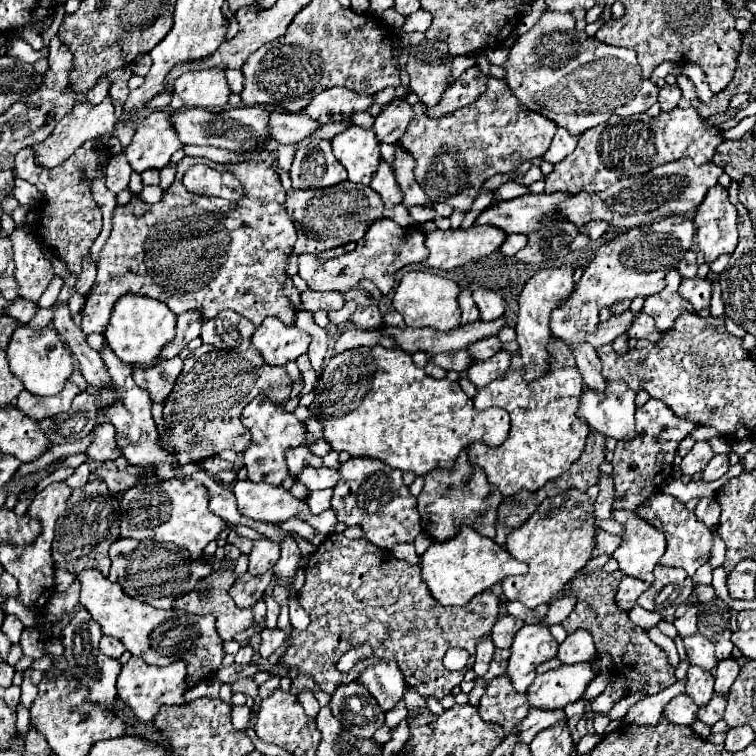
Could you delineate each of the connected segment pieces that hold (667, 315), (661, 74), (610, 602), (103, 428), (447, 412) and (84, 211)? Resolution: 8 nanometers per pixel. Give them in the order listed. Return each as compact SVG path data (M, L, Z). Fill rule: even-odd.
M671 270L667 274L667 286L665 286L665 290L661 290L659 294L649 296L645 300L645 304L643 304L643 312L655 318L655 326L661 332L671 330L675 320L683 312L695 314L695 308L691 306L691 302L687 302L687 300L683 300L679 296L679 284L681 284L681 274L677 270Z
M664 62L660 64L651 75L651 81L656 83L659 78L665 78L667 75L678 77L681 75L681 68L673 62Z
M587 570L575 574L569 594L577 598L577 604L571 616L561 626L567 630L567 634L575 630L587 630L593 636L597 652L611 656L611 672L621 674L627 680L629 694L659 694L661 690L677 682L675 668L667 662L667 654L649 640L647 632L639 626L633 626L627 612L619 610L619 606L615 604L615 594L621 578L623 574L619 570L613 574L607 574L605 570Z
M101 424L93 432L95 432L95 440L87 448L91 462L101 464L101 462L107 462L107 460L117 460L123 454L121 448L117 446L115 428L111 424Z
M355 348L343 354L337 354L327 360L323 366L327 382L319 390L311 410L319 414L319 420L325 426L325 440L333 446L335 452L349 452L351 456L377 458L397 470L411 470L417 476L425 476L435 468L453 468L461 450L469 444L483 442L487 446L501 446L509 434L509 414L503 408L489 408L479 412L473 408L471 398L461 390L459 382L447 378L435 380L417 368L411 360L411 354L399 348Z
M79 148L73 152L73 156L57 166L55 170L43 170L41 166L35 166L35 160L31 158L31 150L19 150L15 156L15 174L29 184L33 184L45 198L45 206L41 210L41 218L37 222L37 232L41 240L55 250L57 256L61 256L67 264L67 268L79 276L83 266L83 256L89 252L93 240L101 232L101 210L97 202L91 196L91 182L99 174L97 172L97 150L85 150ZM79 166L85 166L85 172L79 170Z

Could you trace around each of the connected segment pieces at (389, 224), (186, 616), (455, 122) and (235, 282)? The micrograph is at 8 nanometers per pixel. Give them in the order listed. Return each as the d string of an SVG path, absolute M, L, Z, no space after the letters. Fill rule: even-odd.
M381 218L369 226L365 236L357 242L357 248L349 254L341 254L329 260L315 256L315 254L301 254L299 276L309 284L311 290L317 290L317 292L335 290L343 294L351 290L353 286L357 286L361 280L371 280L383 294L389 294L391 288L395 286L395 274L409 264L423 262L423 258L427 258L427 248L425 248L421 230L413 226L403 228L395 224L393 220Z
M83 570L77 574L77 580L81 584L81 606L91 614L91 618L101 626L103 634L119 638L125 648L133 654L143 658L149 664L171 664L173 654L179 654L181 658L189 654L197 654L197 674L193 678L193 686L197 686L201 680L209 678L209 672L221 666L221 660L225 656L223 640L219 638L215 630L215 618L211 616L197 616L183 610L157 610L149 604L143 604L139 600L129 598L123 594L119 584L109 582L99 570Z
M491 76L491 86L487 86L487 94L475 102L475 106L459 108L453 114L445 114L441 118L429 118L427 106L423 102L417 102L417 96L407 96L407 102L413 104L413 116L405 130L405 134L399 138L399 146L409 152L415 160L415 180L421 184L423 192L429 196L431 202L443 202L459 212L469 212L475 198L481 192L481 186L495 174L513 172L521 162L541 158L547 152L547 146L551 146L551 140L555 136L557 126L551 124L547 118L535 114L533 110L523 110L519 106L519 100L503 86L503 80Z
M277 152L271 154L265 162L241 162L241 164L215 164L205 158L189 158L185 156L177 164L177 176L171 188L165 192L163 200L157 204L145 204L135 196L129 204L117 206L113 210L113 230L107 238L103 250L97 258L97 280L85 296L85 306L81 310L81 330L85 334L103 334L109 322L111 310L119 296L123 294L141 294L151 296L155 300L165 302L175 316L187 310L199 310L203 320L215 318L221 310L229 308L255 326L259 326L267 316L277 316L285 324L295 322L295 308L291 300L283 294L283 286L287 280L287 258L293 252L293 244L297 240L295 226L285 212L285 190L279 182L273 166L277 164ZM193 164L207 164L215 170L233 172L243 188L245 198L239 202L229 202L211 196L195 196L185 190L181 178L185 170Z

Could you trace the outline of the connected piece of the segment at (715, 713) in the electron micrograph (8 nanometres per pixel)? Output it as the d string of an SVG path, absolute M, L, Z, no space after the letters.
M713 694L713 698L709 700L709 704L699 710L699 720L705 722L705 724L709 724L709 726L715 724L717 720L723 718L725 706L727 706L727 698L723 694Z

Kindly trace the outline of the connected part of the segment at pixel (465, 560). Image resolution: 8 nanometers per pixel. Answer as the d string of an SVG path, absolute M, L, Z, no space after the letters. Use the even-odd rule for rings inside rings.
M463 526L459 538L451 538L451 542L431 544L429 550L421 558L423 580L431 590L431 596L443 606L465 606L477 594L489 590L493 584L501 582L513 574L525 574L527 564L515 560L505 548L495 544L491 538L481 536L479 532Z

